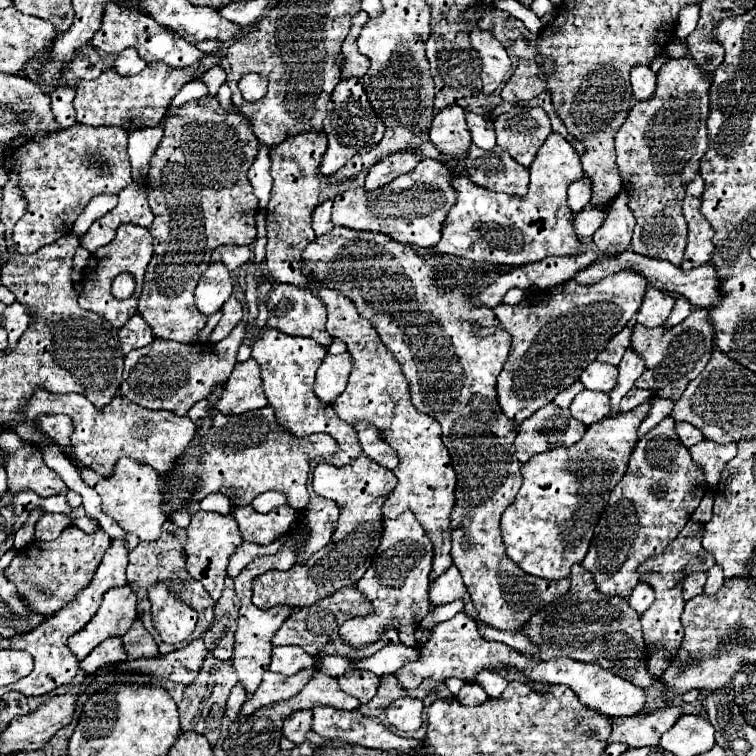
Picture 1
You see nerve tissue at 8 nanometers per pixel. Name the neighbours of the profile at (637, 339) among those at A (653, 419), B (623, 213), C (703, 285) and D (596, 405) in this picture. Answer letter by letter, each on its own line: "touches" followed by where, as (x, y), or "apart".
A: touches (664, 398)
B: apart
C: touches (701, 306)
D: apart

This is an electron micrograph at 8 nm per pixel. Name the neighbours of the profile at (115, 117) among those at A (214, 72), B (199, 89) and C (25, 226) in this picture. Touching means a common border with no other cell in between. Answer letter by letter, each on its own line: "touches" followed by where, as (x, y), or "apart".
A: touches (210, 66)
B: touches (176, 94)
C: touches (103, 125)

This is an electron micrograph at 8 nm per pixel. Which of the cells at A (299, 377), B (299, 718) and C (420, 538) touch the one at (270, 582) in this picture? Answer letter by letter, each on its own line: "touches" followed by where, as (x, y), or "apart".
A: touches (343, 466)
B: apart
C: touches (374, 552)

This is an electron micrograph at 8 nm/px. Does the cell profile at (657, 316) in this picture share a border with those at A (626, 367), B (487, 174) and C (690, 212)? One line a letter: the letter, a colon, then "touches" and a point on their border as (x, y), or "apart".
A: apart
B: apart
C: apart

